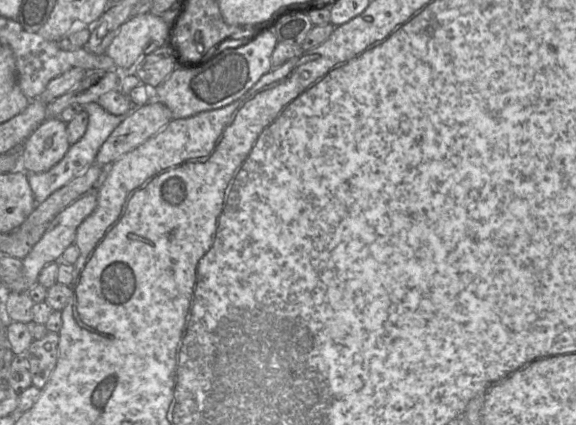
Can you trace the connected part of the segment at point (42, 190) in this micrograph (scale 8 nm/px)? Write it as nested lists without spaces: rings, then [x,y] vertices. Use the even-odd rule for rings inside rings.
[[[96,102],[83,105],[83,110],[88,113],[89,122],[83,137],[71,145],[63,159],[50,170],[39,174],[28,174],[28,183],[37,204],[44,202],[52,193],[70,183],[73,179],[84,175],[95,163],[97,153],[113,130],[124,120],[125,115],[113,115],[104,110]]]

